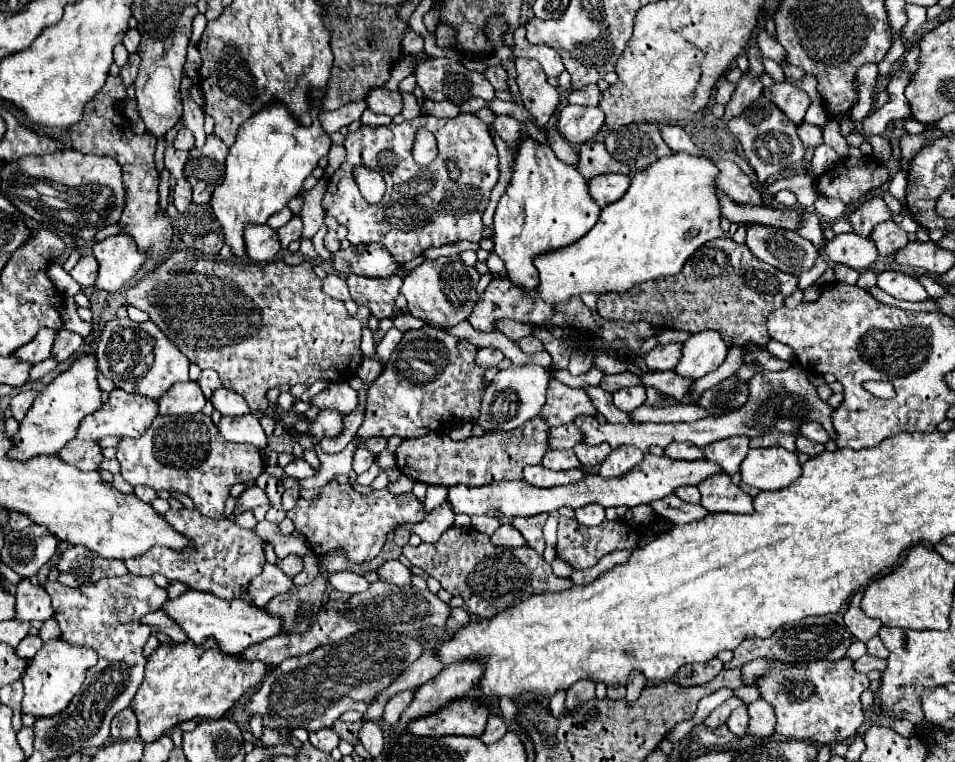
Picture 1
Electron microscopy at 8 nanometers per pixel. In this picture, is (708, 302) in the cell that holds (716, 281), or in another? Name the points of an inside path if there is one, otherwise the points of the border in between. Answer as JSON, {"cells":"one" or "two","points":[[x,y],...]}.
{"cells":"one","points":[[712,291]]}

